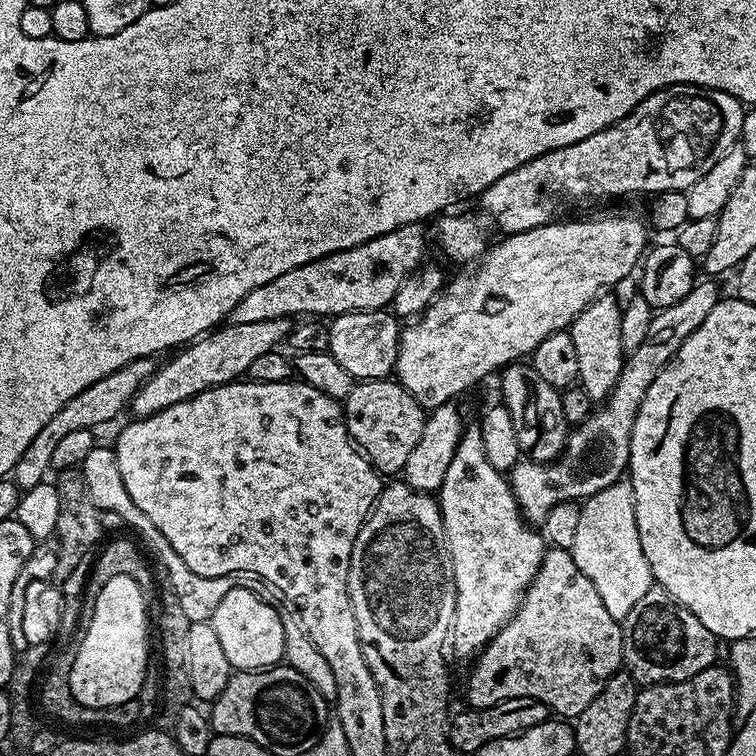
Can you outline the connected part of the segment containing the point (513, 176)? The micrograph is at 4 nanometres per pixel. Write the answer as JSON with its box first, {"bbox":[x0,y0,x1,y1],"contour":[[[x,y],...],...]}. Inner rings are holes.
{"bbox":[484,84,745,234],"contour":[[[696,84],[663,88],[650,94],[635,110],[626,114],[626,118],[614,122],[606,130],[598,130],[598,134],[590,134],[590,138],[582,138],[582,142],[550,150],[518,166],[518,170],[510,170],[510,174],[502,174],[502,178],[492,184],[492,204],[486,205],[484,212],[501,228],[501,233],[511,234],[553,223],[560,208],[560,196],[568,200],[600,200],[603,196],[628,196],[631,192],[685,191],[705,176],[731,148],[737,147],[745,111],[745,105],[738,98],[722,90],[700,88]]]}

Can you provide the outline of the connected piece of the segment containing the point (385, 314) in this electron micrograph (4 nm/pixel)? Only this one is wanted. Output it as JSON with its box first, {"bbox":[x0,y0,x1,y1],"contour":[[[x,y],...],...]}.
{"bbox":[328,311,402,381],"contour":[[[391,311],[347,312],[328,324],[328,352],[352,375],[353,381],[387,380],[393,375],[402,324]]]}

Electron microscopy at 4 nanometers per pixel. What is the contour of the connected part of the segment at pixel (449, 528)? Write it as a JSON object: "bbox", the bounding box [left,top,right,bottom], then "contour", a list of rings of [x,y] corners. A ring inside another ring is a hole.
{"bbox":[438,427,546,661],"contour":[[[479,427],[461,431],[454,458],[446,466],[446,478],[440,483],[438,503],[456,587],[450,652],[471,661],[518,610],[524,591],[538,574],[546,541],[535,527],[526,526],[505,473],[490,466]]]}

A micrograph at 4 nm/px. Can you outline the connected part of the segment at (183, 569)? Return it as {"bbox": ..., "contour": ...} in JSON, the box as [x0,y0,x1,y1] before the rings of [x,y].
{"bbox":[82,447,241,624],"contour":[[[111,447],[92,448],[90,454],[86,454],[82,471],[86,490],[90,490],[90,498],[94,502],[94,506],[100,511],[114,510],[115,513],[119,513],[119,516],[124,519],[125,525],[129,529],[132,527],[148,543],[149,550],[156,555],[157,562],[164,567],[164,572],[168,575],[167,587],[174,590],[174,594],[178,598],[178,606],[182,606],[186,618],[194,624],[211,621],[214,610],[218,610],[218,602],[222,602],[222,598],[226,598],[226,594],[230,594],[232,588],[241,587],[241,577],[234,575],[206,578],[194,574],[194,570],[190,570],[190,566],[186,566],[186,562],[182,562],[182,558],[178,558],[178,550],[174,550],[174,546],[170,546],[170,542],[166,542],[166,538],[162,538],[162,530],[158,530],[158,526],[154,526],[154,522],[150,522],[150,518],[146,518],[146,514],[142,514],[142,510],[138,510],[138,506],[134,506],[134,498],[130,498],[130,494],[122,482],[122,474],[118,474],[116,453]]]}

